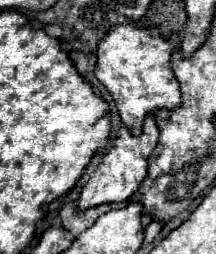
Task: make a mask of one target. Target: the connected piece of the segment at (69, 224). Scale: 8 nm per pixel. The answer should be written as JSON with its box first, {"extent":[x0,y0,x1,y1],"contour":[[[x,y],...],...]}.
{"extent":[60,202,126,238],"contour":[[[112,202],[112,204],[102,204],[102,206],[96,206],[96,208],[90,208],[88,212],[76,212],[76,206],[74,204],[66,204],[62,210],[60,210],[60,218],[62,218],[62,226],[76,238],[80,236],[84,230],[88,230],[96,220],[98,216],[110,212],[112,208],[124,208],[126,204],[124,202]]]}

